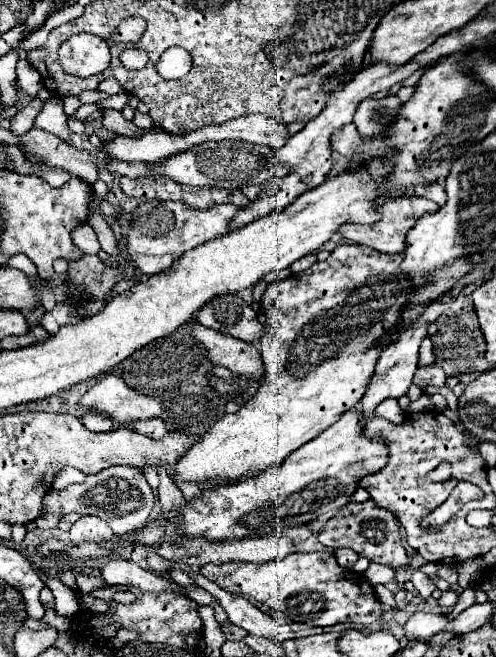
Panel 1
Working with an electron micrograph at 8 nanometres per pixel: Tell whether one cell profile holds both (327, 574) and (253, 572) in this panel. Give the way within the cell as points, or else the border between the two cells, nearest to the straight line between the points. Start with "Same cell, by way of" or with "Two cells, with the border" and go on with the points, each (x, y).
Same cell, by way of (314, 574)

